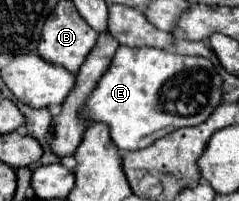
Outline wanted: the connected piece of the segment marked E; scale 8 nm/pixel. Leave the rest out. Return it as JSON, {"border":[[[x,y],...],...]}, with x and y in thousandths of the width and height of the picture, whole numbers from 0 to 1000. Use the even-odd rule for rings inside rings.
{"border":[[[494,234],[452,363],[410,403],[402,443],[368,483],[343,572],[368,572],[377,602],[427,602],[460,632],[460,682],[477,721],[510,751],[561,751],[619,731],[661,682],[686,682],[753,632],[837,622],[929,502],[929,383],[895,313],[862,284],[787,284],[728,254],[678,254],[653,234]]]}

